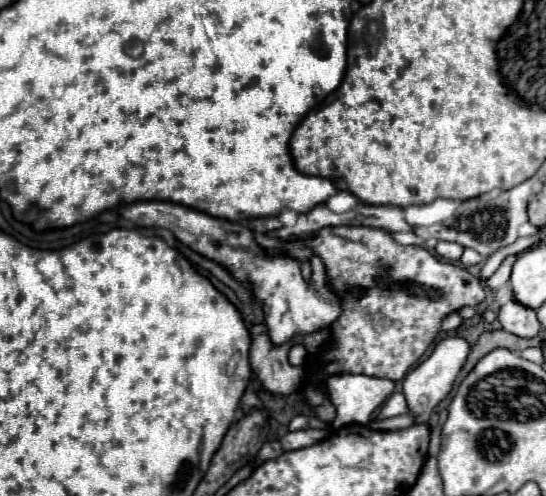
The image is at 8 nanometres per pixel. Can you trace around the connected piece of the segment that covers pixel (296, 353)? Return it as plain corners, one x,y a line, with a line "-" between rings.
293,345
293,347
289,349
289,353
287,353
287,359
289,359
291,365
303,365
305,355
307,355
307,351
305,351
303,345

